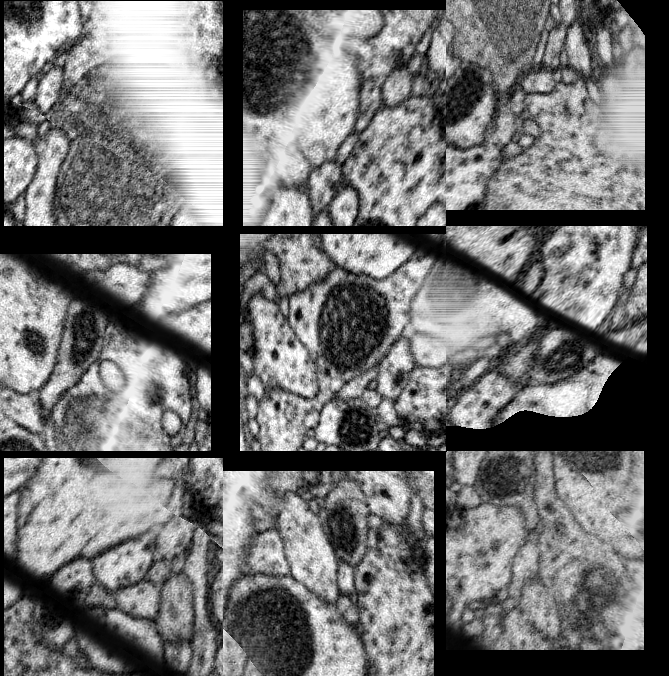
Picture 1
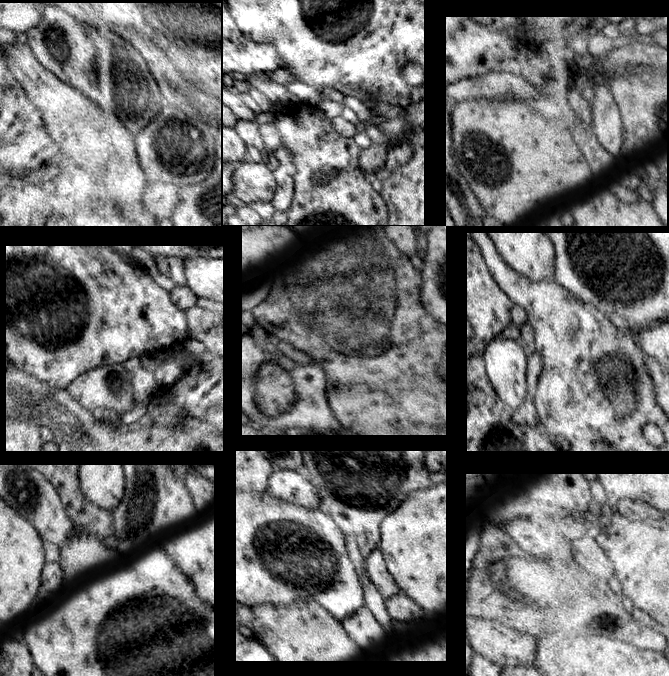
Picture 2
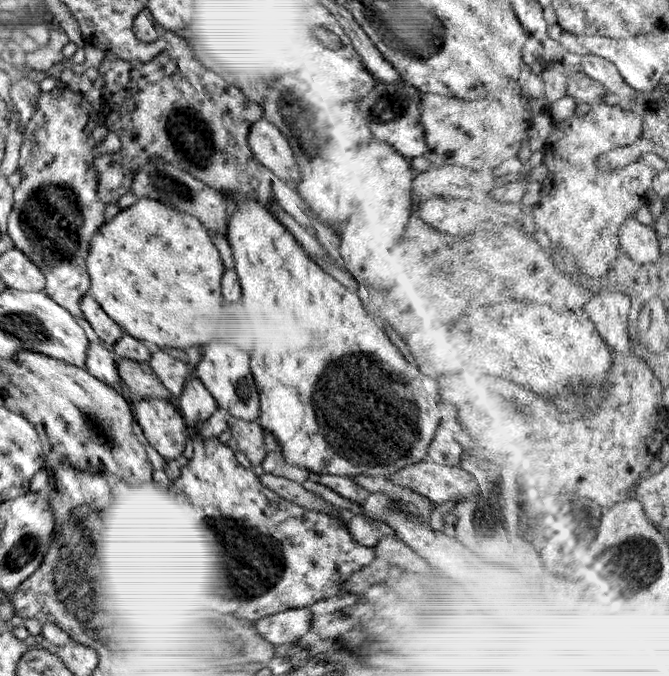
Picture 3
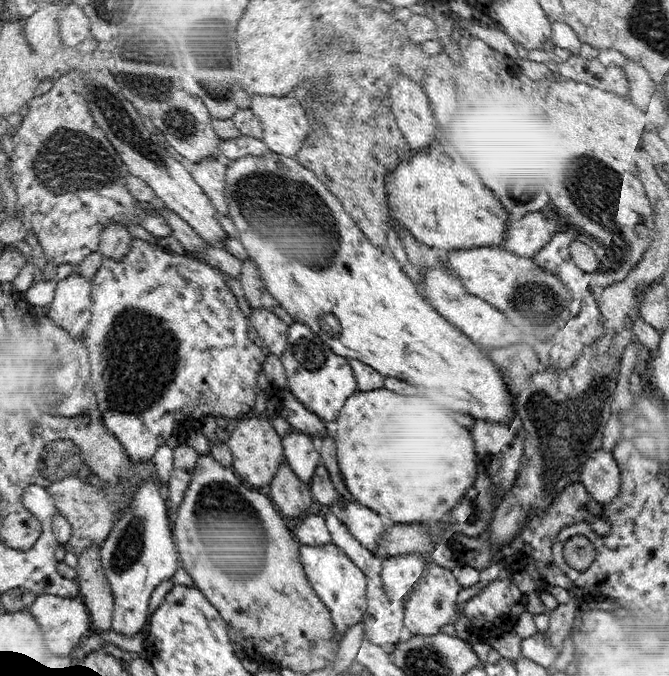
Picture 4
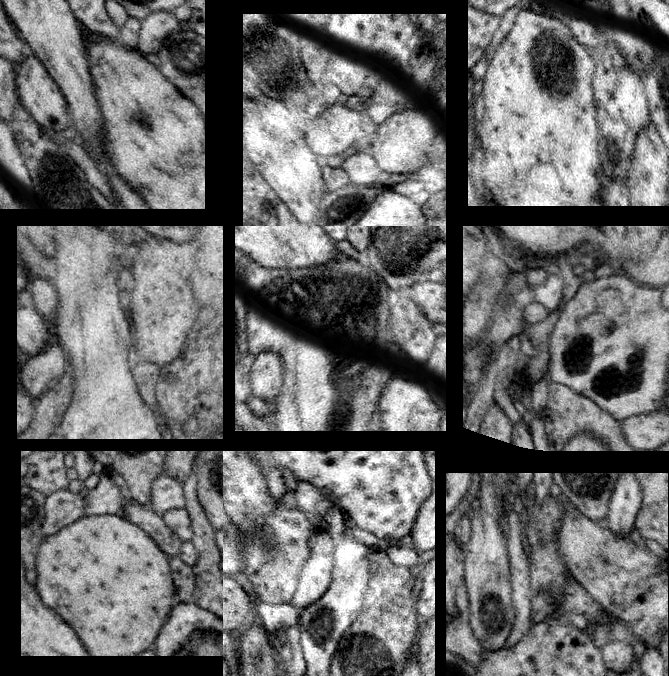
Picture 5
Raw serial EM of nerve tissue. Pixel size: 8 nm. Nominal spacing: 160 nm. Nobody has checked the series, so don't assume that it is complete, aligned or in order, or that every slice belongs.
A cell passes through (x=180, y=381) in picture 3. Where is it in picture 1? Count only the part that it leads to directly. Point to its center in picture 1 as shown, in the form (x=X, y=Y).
(x=140, y=599)

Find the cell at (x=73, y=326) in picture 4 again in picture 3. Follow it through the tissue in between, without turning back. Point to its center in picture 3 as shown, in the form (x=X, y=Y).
(x=283, y=628)

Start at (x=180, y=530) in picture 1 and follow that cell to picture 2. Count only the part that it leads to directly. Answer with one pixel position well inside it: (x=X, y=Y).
(x=21, y=661)

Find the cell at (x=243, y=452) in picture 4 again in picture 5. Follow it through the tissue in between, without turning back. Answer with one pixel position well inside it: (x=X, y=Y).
(x=226, y=605)

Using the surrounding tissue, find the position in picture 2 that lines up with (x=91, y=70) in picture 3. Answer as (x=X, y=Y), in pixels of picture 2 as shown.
(x=352, y=118)

